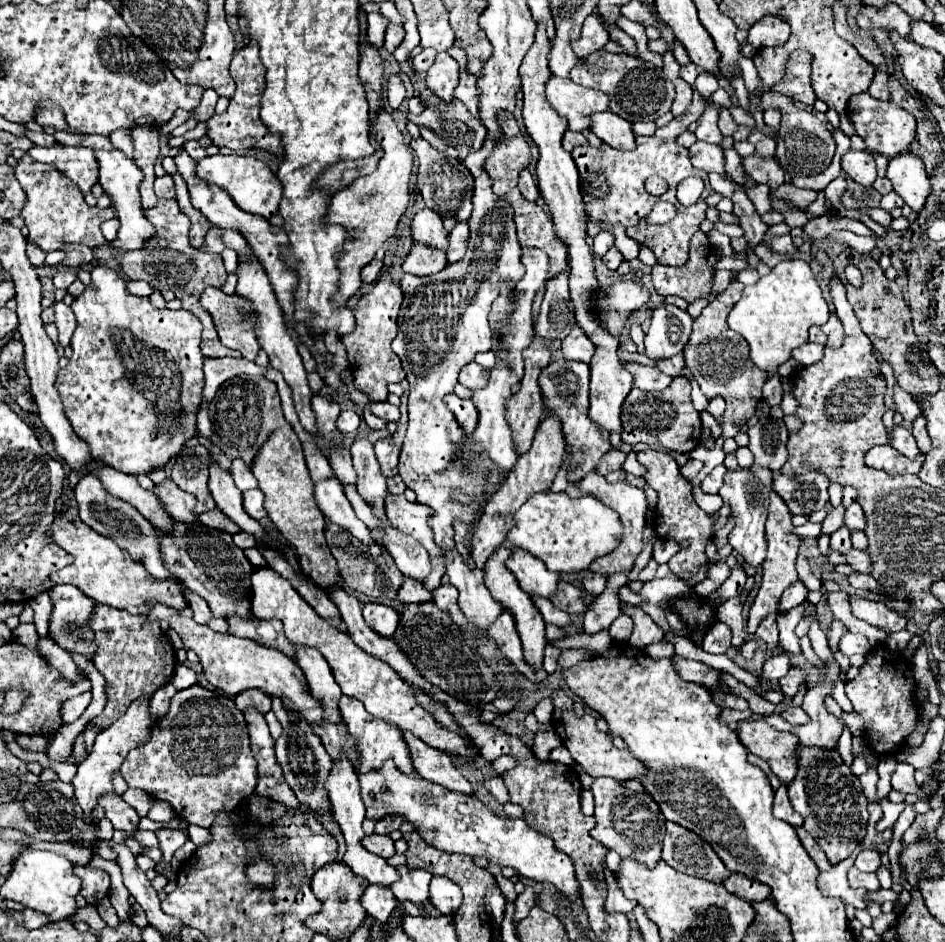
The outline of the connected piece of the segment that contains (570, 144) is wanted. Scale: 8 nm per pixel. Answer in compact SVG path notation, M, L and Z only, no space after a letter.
M566 130L562 144L564 144L564 150L566 150L566 152L572 152L576 146L580 146L580 144L588 144L588 140L586 140L586 136L584 136L582 132Z

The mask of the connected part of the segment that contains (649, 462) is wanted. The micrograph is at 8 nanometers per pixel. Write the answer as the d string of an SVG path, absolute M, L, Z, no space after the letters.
M644 450L644 452L638 452L638 462L646 466L646 484L658 492L658 506L654 514L656 534L664 540L674 540L682 544L682 550L670 558L668 566L674 574L682 574L684 578L688 578L690 586L694 586L706 576L708 558L704 554L704 548L706 548L708 538L712 536L710 528L716 520L716 514L708 516L704 510L698 508L698 504L692 498L690 482L684 480L676 460L670 454L662 450Z

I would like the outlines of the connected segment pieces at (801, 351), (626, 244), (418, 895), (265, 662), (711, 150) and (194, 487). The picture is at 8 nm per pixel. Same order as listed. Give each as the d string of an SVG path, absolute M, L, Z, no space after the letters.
M808 342L808 344L802 344L800 348L792 350L792 358L802 364L802 366L808 366L808 364L814 364L822 358L822 352L824 352L824 346L820 344L814 344L814 342Z
M588 218L586 220L588 224L596 224L596 226L600 226L604 232L612 232L614 234L614 246L620 250L620 254L626 258L626 260L634 260L636 256L638 256L638 242L636 240L632 240L632 238L628 238L628 234L624 232L624 228L620 228L618 224L604 224L602 220L592 220L592 218Z
M406 866L398 868L400 872L400 880L392 886L392 894L404 902L404 900L412 900L412 902L424 902L428 900L428 884L432 880L430 872L424 870L408 870Z
M152 604L150 612L148 612L148 620L150 622L152 620L166 620L170 624L170 628L178 632L178 636L184 642L184 648L190 648L198 654L200 664L204 668L204 676L214 688L218 688L230 696L236 696L238 692L242 692L246 688L260 688L270 696L282 698L286 708L296 708L298 712L302 712L302 716L312 724L314 734L320 736L322 744L326 746L326 750L332 758L338 758L338 752L344 750L348 754L348 758L352 760L352 764L356 766L358 756L354 750L354 738L346 732L346 724L342 722L340 726L332 726L332 724L322 722L322 716L320 716L322 708L316 700L312 700L308 684L304 680L304 672L284 652L256 644L248 638L238 638L234 634L218 634L218 632L210 630L208 626L196 624L192 618L180 616L176 610L170 610L162 604Z
M696 142L690 146L692 164L704 172L718 172L724 174L724 150L718 144Z
M204 446L184 448L174 458L172 480L178 484L178 488L182 488L184 492L192 492L198 498L196 514L216 508L216 502L208 492L208 472L210 472L210 454Z

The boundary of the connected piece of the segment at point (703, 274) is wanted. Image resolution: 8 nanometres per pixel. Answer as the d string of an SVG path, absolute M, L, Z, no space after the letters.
M698 232L690 240L690 258L684 266L672 268L654 264L652 266L652 282L658 294L662 296L680 296L686 302L692 302L700 296L712 300L716 294L712 292L712 278L716 272L714 248L708 244L708 238Z

